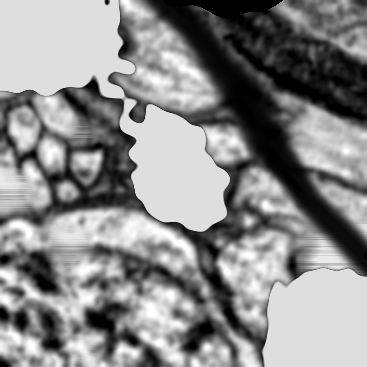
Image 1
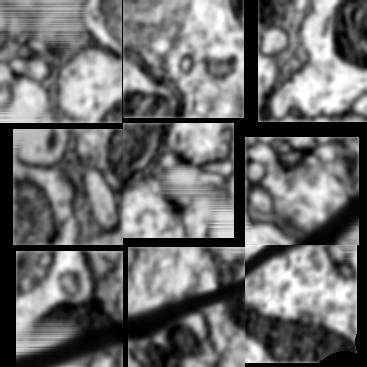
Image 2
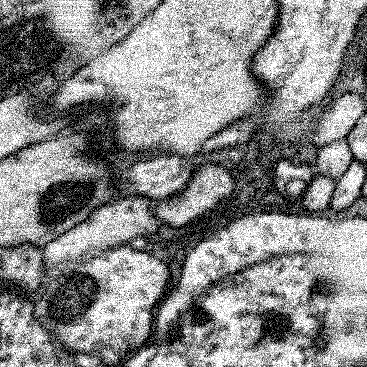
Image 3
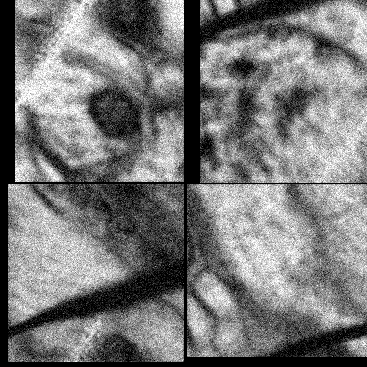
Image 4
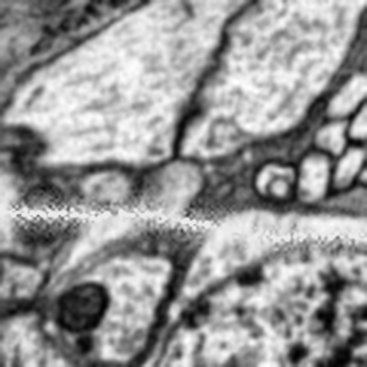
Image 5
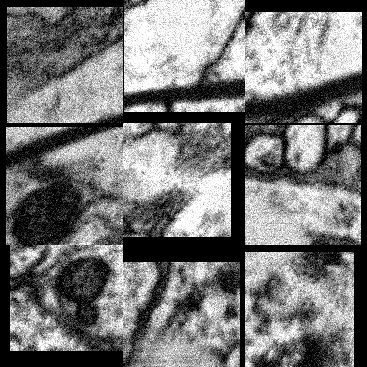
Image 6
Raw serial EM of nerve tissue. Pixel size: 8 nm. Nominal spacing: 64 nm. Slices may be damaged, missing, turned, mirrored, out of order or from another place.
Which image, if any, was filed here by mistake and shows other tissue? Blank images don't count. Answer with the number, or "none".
2

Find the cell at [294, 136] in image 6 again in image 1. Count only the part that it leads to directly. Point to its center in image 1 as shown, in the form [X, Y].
[65, 191]

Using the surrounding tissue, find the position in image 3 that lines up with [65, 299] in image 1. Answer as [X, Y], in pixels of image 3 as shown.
[308, 305]

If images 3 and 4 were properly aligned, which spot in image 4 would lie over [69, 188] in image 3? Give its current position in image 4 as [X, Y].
[102, 345]

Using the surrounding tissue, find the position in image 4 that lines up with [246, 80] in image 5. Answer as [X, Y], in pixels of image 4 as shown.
[307, 262]

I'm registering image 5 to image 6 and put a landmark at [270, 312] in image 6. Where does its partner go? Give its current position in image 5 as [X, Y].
[289, 314]

